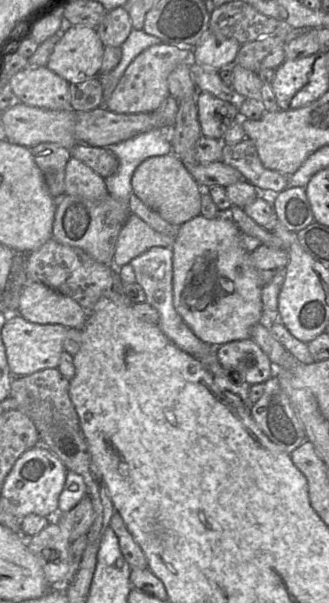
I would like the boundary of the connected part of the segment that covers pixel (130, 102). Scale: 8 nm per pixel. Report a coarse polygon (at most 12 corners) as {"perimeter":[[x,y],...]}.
{"perimeter":[[150,46],[127,67],[103,106],[156,112],[168,76],[195,62],[195,46]]}

